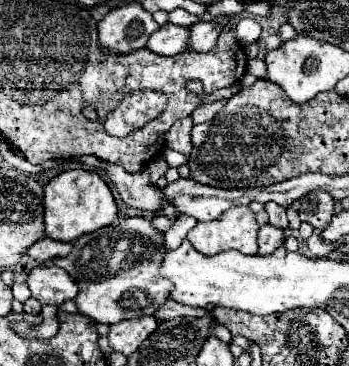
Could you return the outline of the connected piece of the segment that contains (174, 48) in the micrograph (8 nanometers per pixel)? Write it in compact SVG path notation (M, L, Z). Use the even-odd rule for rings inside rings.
M167 23L149 37L147 49L151 49L157 55L177 55L187 51L187 43L189 43L189 27L177 27Z

